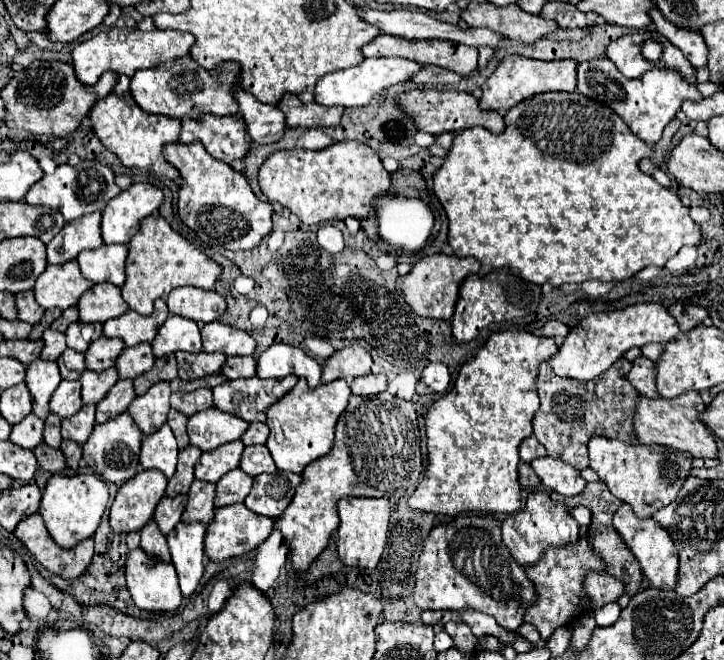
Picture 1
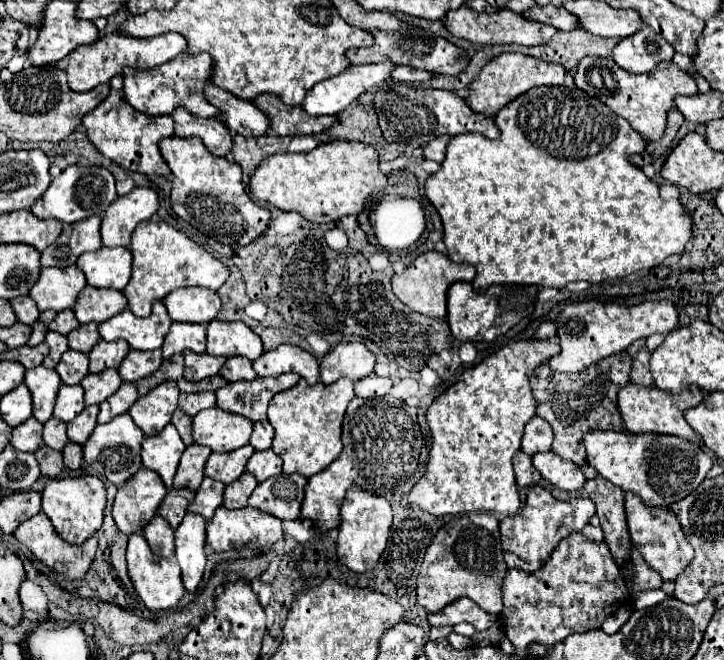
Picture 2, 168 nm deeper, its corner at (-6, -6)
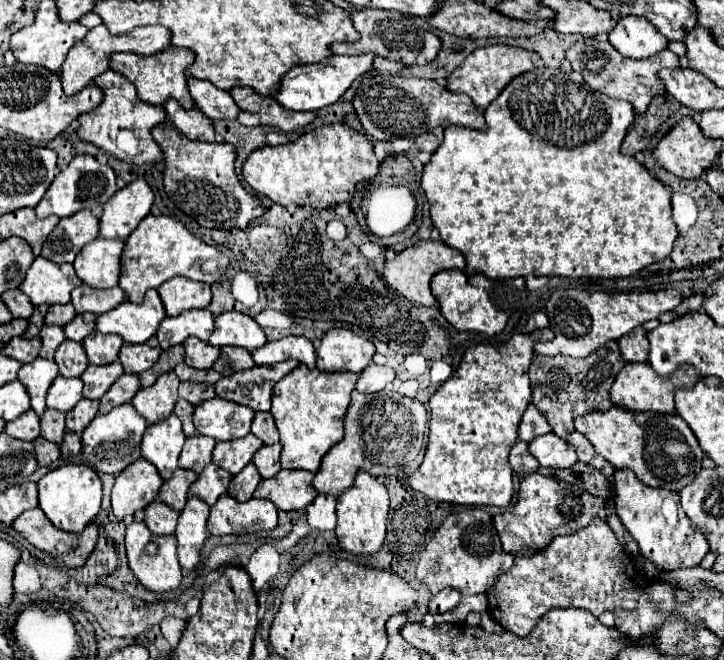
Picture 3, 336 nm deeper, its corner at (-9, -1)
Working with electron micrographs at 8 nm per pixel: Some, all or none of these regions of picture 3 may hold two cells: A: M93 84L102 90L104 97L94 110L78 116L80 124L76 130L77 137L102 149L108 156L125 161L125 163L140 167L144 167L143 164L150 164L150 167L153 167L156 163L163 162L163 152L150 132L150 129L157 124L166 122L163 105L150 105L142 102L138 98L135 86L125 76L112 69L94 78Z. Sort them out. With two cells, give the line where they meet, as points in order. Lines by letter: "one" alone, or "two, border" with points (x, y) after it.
A: one

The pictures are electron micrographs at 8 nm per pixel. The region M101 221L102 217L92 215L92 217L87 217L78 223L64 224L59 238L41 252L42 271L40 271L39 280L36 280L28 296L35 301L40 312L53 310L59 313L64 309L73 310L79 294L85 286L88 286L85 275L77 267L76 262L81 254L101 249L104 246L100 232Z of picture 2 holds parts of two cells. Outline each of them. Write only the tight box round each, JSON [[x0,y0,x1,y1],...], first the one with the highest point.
[[40,215,103,267],[29,265,85,313]]

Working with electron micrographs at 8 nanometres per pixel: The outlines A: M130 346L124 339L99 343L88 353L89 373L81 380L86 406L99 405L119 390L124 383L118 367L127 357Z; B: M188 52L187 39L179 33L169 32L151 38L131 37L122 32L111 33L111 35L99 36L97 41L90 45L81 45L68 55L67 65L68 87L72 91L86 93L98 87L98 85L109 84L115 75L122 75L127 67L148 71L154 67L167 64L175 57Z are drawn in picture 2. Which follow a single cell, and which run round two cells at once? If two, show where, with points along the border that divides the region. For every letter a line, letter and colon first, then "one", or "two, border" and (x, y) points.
A: two, border (117, 368), (110, 367), (101, 372), (90, 372)
B: one

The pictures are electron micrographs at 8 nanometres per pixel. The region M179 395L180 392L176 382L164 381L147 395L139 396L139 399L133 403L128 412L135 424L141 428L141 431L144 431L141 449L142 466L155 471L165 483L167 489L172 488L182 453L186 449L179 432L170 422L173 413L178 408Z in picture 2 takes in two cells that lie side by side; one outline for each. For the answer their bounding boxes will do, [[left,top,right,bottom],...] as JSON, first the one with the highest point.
[[128,381,179,437],[141,422,186,489]]

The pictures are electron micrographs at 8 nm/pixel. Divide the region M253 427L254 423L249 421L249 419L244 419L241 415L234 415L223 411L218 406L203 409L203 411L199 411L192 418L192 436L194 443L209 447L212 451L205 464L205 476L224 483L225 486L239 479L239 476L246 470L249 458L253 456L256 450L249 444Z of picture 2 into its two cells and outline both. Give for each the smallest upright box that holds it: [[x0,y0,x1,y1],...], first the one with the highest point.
[[192,406,254,453],[204,444,255,486]]

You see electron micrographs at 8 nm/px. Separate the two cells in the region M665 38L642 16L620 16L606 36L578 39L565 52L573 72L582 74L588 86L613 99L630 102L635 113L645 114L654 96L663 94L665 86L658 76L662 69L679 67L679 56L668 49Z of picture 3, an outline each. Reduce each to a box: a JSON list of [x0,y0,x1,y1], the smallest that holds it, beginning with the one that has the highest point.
[[606,16,669,59],[565,35,679,114]]

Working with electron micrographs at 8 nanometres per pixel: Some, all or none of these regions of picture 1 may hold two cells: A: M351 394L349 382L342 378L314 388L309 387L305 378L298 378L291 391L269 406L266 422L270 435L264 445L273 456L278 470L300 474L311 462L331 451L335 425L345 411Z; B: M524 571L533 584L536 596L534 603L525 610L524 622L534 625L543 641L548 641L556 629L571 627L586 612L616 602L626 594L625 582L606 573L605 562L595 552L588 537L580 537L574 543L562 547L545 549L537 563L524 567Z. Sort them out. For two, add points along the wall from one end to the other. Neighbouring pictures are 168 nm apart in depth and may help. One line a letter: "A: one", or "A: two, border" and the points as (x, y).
A: one
B: two, border (605, 572), (592, 571), (583, 581), (584, 590), (588, 598), (589, 611)

